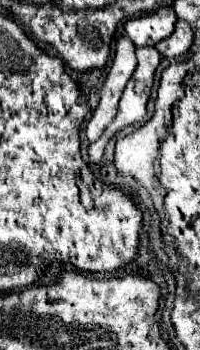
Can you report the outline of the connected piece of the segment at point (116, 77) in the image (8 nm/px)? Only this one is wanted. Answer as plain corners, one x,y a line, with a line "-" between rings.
122,35
118,39
110,73
100,91
100,103
98,103
96,111
92,113
90,121
86,123
86,137
90,141
96,141
102,135
102,131
106,129
106,125
114,119
114,115
118,111
118,101
122,97
122,91
136,69
134,49
136,49
134,43
126,35

